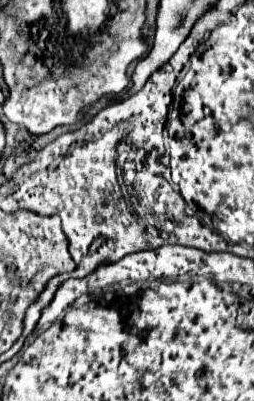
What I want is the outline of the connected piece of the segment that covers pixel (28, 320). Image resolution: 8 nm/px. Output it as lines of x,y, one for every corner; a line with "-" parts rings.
45,294
27,310
27,314
25,314
25,322
23,322
23,334
21,334
21,340
25,340
31,332
33,332
33,328
35,328
35,324
37,324
37,320
39,320
39,314
41,314
41,310
45,308
45,304
47,302
43,302
45,300

